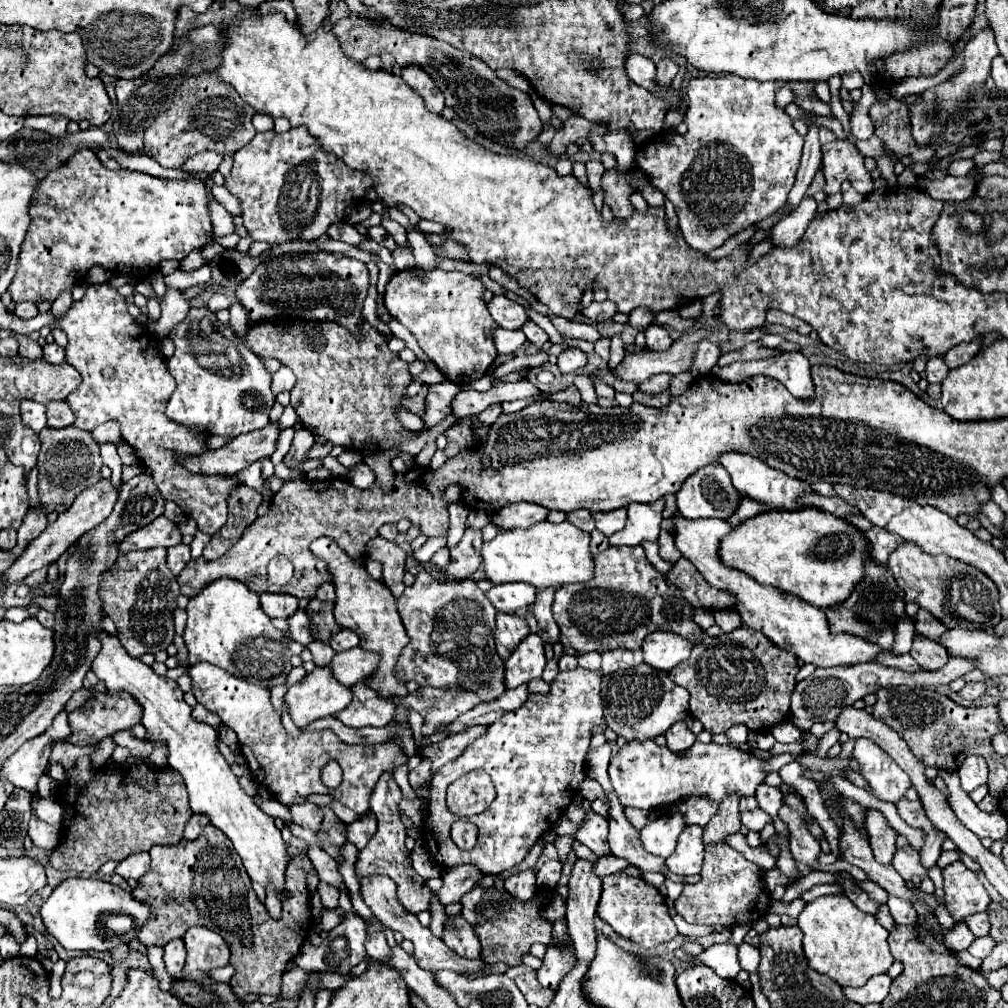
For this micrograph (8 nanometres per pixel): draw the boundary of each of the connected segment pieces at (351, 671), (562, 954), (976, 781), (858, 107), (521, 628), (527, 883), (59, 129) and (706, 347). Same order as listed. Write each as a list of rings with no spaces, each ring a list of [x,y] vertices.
[[[352,648],[352,650],[338,652],[332,658],[330,670],[332,670],[332,676],[340,684],[352,686],[354,682],[366,680],[368,674],[372,674],[376,670],[376,664],[378,664],[378,656],[374,652],[368,652],[362,648]]]
[[[566,938],[566,946],[550,944],[546,956],[542,958],[542,968],[538,970],[538,980],[544,988],[558,990],[562,978],[576,966],[572,938]]]
[[[968,756],[960,768],[960,780],[962,780],[962,786],[970,786],[968,792],[972,792],[980,784],[986,784],[988,780],[986,760],[982,756]]]
[[[864,84],[862,86],[862,98],[854,104],[854,110],[850,114],[850,132],[856,140],[866,140],[874,134],[874,124],[868,116],[868,110],[876,100],[878,98],[876,98],[874,90],[870,88],[870,84]]]
[[[496,614],[496,652],[502,660],[506,660],[510,656],[510,650],[514,650],[514,646],[518,646],[518,642],[522,642],[522,638],[526,638],[528,634],[528,626],[524,622],[524,618],[516,616],[516,614]]]
[[[524,870],[520,874],[514,874],[506,880],[506,892],[514,896],[518,902],[528,902],[536,894],[536,874],[534,870]]]
[[[43,115],[25,117],[24,125],[36,130],[44,130],[51,136],[62,136],[66,132],[69,120],[62,115]]]
[[[710,340],[708,342],[700,342],[698,344],[698,354],[694,358],[694,366],[692,366],[690,374],[694,378],[698,378],[698,376],[710,372],[712,366],[716,366],[718,358],[720,358],[720,348],[714,342],[710,342]]]

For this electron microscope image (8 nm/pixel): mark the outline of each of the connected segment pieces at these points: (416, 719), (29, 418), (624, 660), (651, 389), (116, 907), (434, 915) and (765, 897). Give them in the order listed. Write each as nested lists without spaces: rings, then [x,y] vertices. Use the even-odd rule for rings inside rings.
[[[410,710],[409,712],[409,722],[411,724],[411,728],[414,732],[414,738],[416,740],[417,746],[421,747],[422,735],[420,733],[421,727],[423,725],[423,718],[414,710]]]
[[[26,400],[20,404],[20,414],[22,414],[22,420],[26,422],[26,426],[36,430],[36,434],[42,428],[46,428],[46,406]]]
[[[608,650],[602,654],[602,672],[610,674],[614,670],[630,668],[642,664],[642,650]]]
[[[656,374],[656,376],[648,378],[646,382],[642,382],[640,390],[646,394],[660,394],[660,392],[670,388],[670,382],[672,382],[670,374]]]
[[[66,878],[42,902],[40,916],[42,916],[46,930],[66,950],[112,950],[114,946],[128,944],[132,938],[138,936],[138,930],[146,924],[146,918],[150,916],[150,908],[142,906],[142,902],[134,900],[130,892],[110,882],[96,880],[96,878]],[[108,914],[132,916],[134,928],[122,936],[114,932],[110,932],[108,936],[108,932],[104,932],[104,926],[102,926],[102,916],[108,916]]]
[[[432,896],[432,904],[430,904],[429,911],[431,914],[430,930],[432,930],[432,934],[434,934],[436,938],[441,939],[443,934],[443,924],[447,919],[447,915],[444,906],[436,900],[436,896]]]
[[[714,844],[706,848],[700,882],[686,884],[678,896],[674,908],[690,924],[706,926],[734,926],[752,924],[766,916],[770,904],[770,892],[762,880],[762,868],[746,860],[740,852],[728,844]]]

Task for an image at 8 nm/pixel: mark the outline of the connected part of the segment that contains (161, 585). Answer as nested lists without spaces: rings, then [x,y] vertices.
[[[166,548],[120,554],[116,564],[102,574],[98,588],[104,612],[114,620],[118,640],[130,656],[156,654],[166,650],[174,638],[174,610],[180,586],[166,566]]]

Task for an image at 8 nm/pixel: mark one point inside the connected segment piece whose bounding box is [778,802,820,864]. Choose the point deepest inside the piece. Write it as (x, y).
(804, 848)

